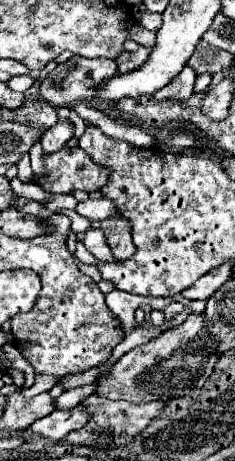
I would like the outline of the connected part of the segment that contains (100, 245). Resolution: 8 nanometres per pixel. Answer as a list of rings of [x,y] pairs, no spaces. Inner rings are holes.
[[[87,229],[85,233],[77,233],[77,243],[83,243],[87,251],[99,261],[113,261],[113,253],[109,251],[105,233],[101,229]]]

